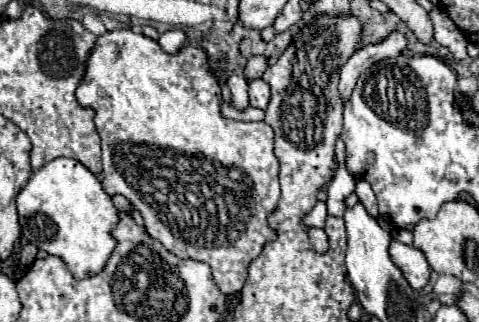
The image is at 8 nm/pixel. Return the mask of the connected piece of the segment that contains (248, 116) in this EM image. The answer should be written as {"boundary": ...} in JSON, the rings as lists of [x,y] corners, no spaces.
{"boundary":[[[224,102],[222,112],[224,112],[224,116],[232,116],[234,120],[242,120],[242,122],[256,122],[256,120],[262,120],[264,118],[264,112],[260,108],[236,110],[236,108],[230,108],[226,102]]]}

